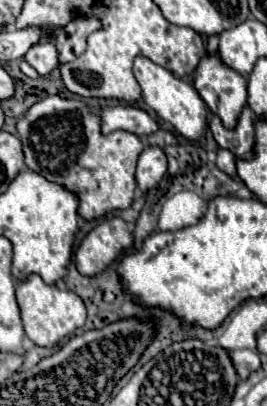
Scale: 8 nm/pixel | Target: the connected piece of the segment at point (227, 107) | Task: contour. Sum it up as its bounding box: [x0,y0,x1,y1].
[194,54,246,128]

